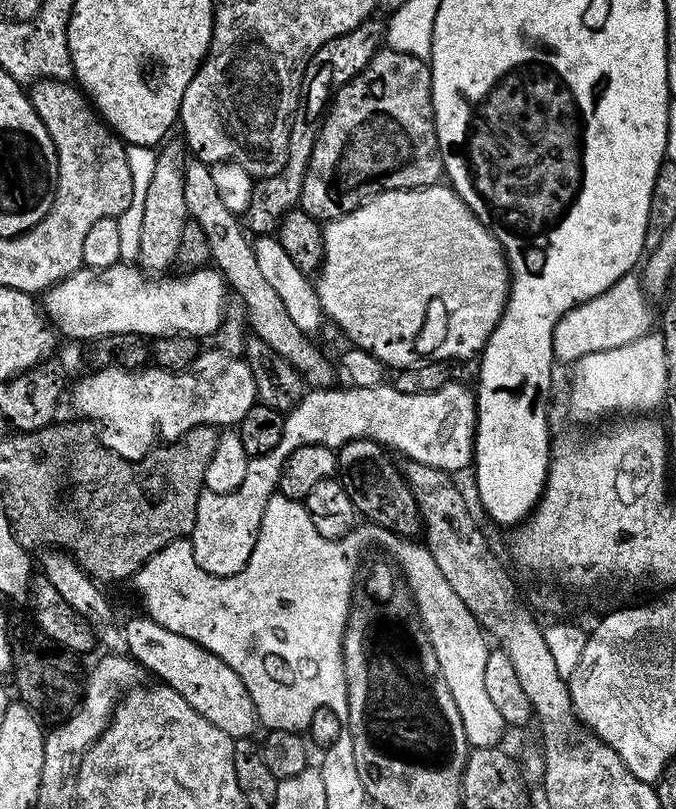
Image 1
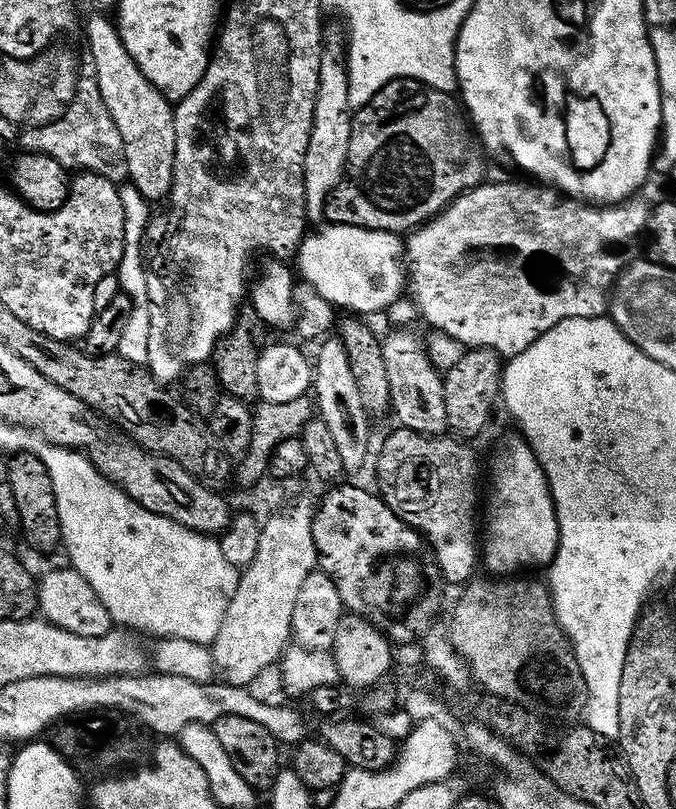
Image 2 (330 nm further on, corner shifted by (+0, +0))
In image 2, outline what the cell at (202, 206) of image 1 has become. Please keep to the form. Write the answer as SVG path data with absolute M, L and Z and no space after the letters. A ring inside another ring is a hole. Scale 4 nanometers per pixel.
M92 16L88 21L83 21L82 36L86 41L86 51L94 62L98 90L102 94L102 102L114 118L114 126L118 126L118 134L122 134L124 157L128 167L128 180L149 202L163 201L172 188L172 171L174 170L174 108L173 105L148 81L138 70L134 58L126 50L115 23L104 16Z

